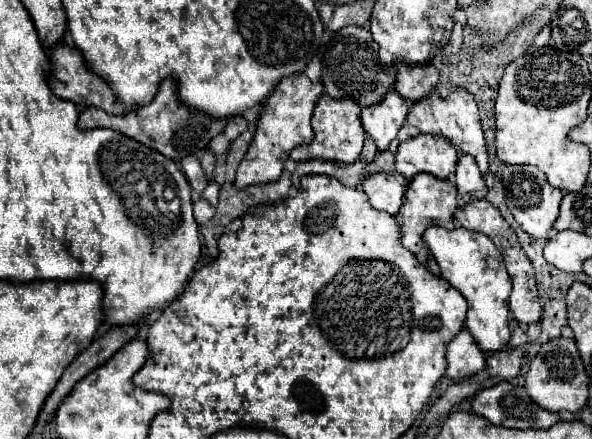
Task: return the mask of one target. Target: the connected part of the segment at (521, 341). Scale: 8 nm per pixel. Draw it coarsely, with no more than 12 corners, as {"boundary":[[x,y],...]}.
{"boundary":[[513,320],[508,348],[518,348],[528,342],[528,336]]}

